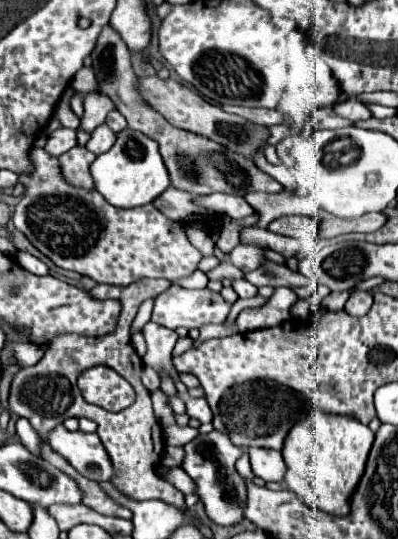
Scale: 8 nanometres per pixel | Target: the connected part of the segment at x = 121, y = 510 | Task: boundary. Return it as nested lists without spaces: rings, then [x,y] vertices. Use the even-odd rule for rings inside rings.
[[[76,478],[76,482],[78,482],[78,486],[86,492],[84,504],[88,504],[90,508],[94,508],[96,512],[108,514],[108,516],[120,516],[120,518],[128,518],[128,520],[132,518],[132,512],[130,512],[128,508],[120,506],[118,502],[114,502],[114,500],[102,490],[100,482],[94,482],[94,480],[88,480],[88,478],[84,478],[84,480]]]

